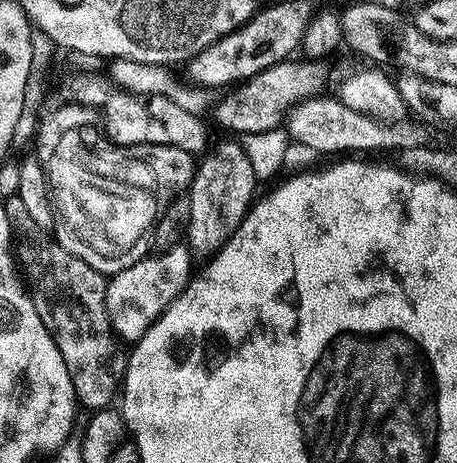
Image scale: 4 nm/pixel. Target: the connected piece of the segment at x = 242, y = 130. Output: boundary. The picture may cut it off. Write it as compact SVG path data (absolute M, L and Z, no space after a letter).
M290 57L284 63L276 63L267 69L263 69L263 73L259 73L255 77L236 84L229 91L231 92L230 95L222 99L221 104L217 107L218 121L227 130L238 131L237 135L241 137L253 133L267 133L268 130L280 128L286 122L289 112L297 104L326 94L325 86L329 83L329 71L325 66L326 64L321 61L302 61L300 58Z

